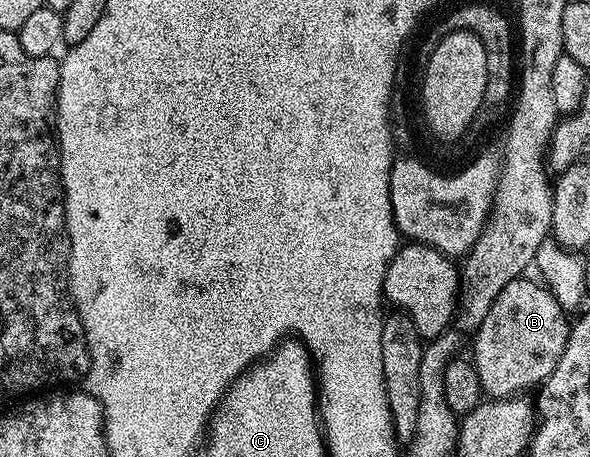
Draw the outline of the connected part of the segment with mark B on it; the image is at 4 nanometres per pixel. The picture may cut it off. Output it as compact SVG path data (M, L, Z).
M527 278L509 281L509 285L497 293L497 301L493 301L489 313L485 313L485 321L481 321L473 335L477 377L481 377L484 396L491 399L519 397L526 392L523 391L526 387L546 384L571 337L568 312L563 310L557 297L553 297L542 282Z

